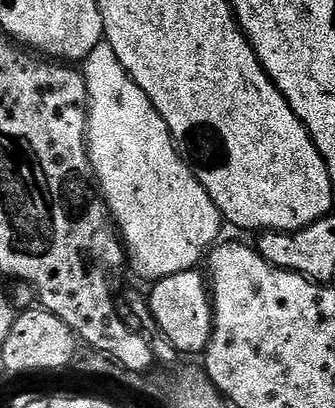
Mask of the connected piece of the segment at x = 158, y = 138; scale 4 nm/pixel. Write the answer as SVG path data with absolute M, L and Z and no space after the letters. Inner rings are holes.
M107 43L94 47L82 62L82 72L88 92L88 162L126 250L127 264L132 264L133 271L145 277L148 283L196 269L199 261L201 264L209 250L221 240L220 228L226 225L224 216L180 156L162 115L158 115L154 103L150 103L146 91L134 83L126 67L122 67L122 59L114 55L114 47Z

